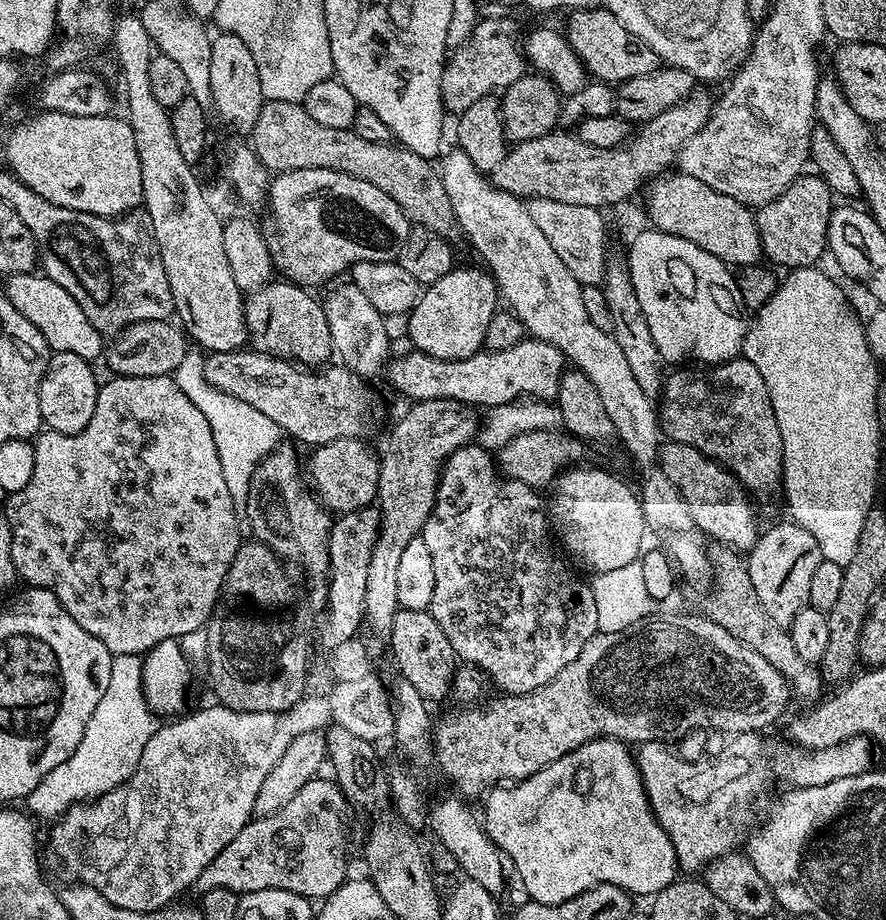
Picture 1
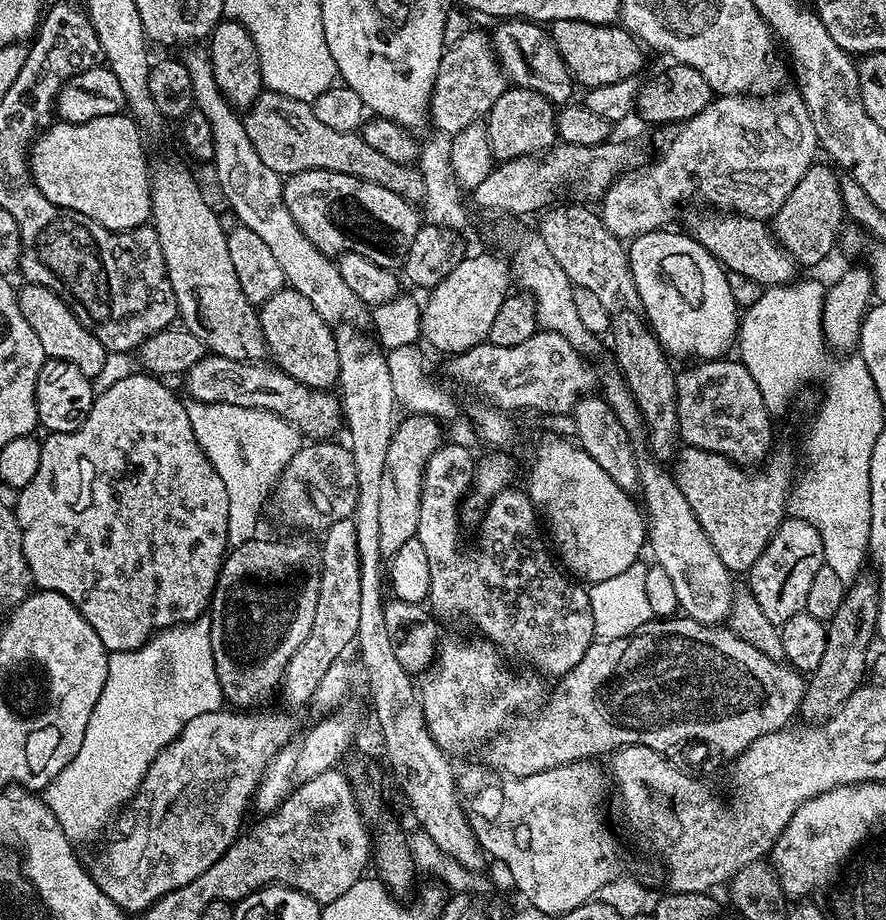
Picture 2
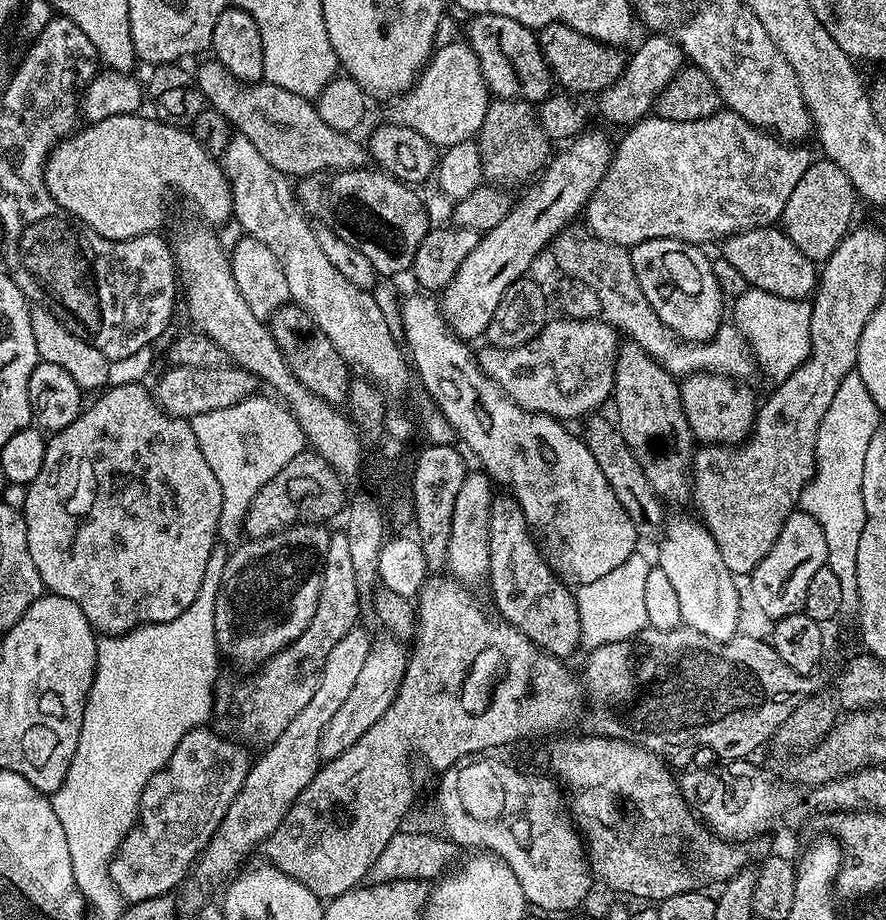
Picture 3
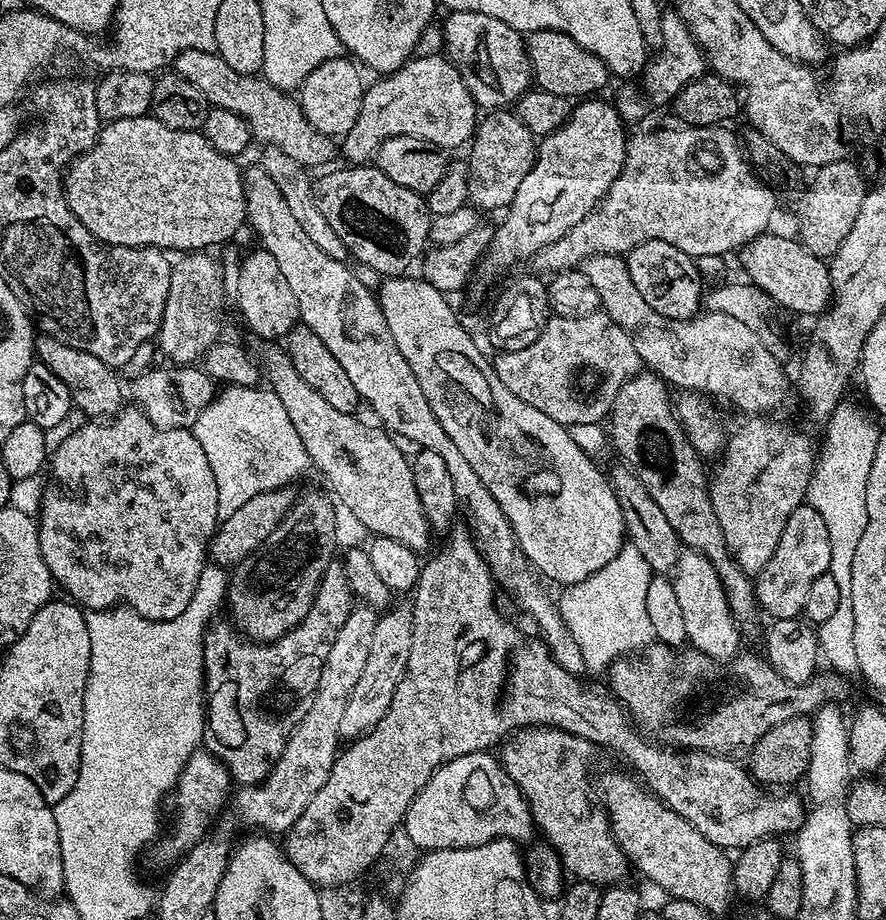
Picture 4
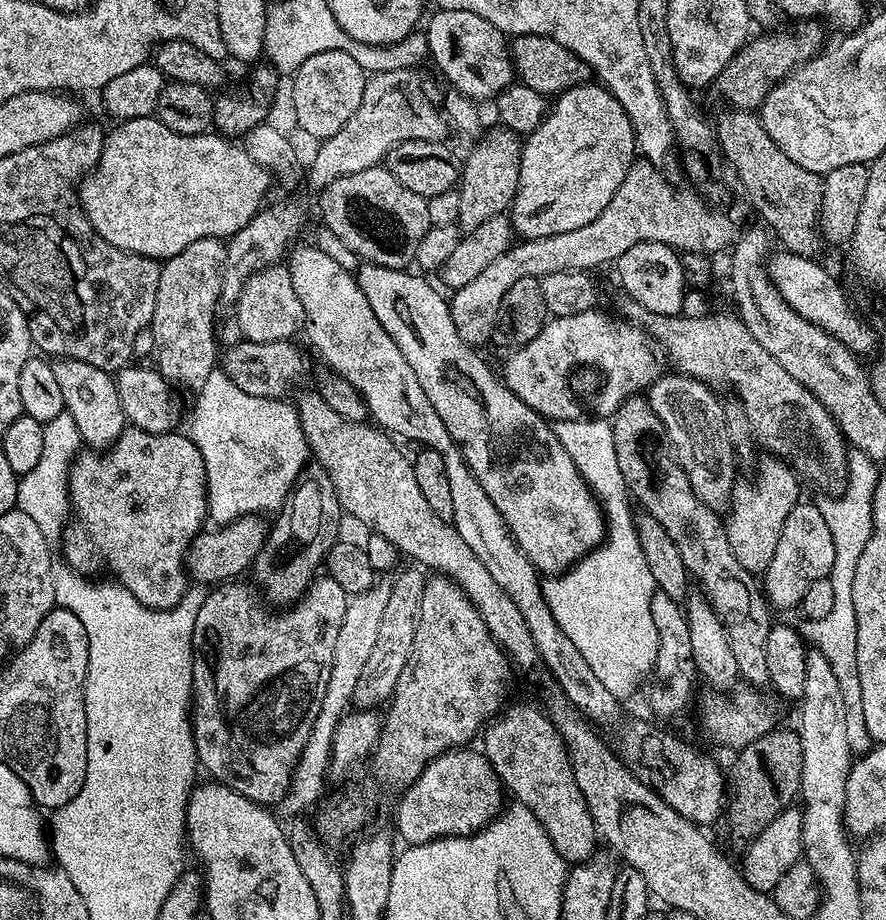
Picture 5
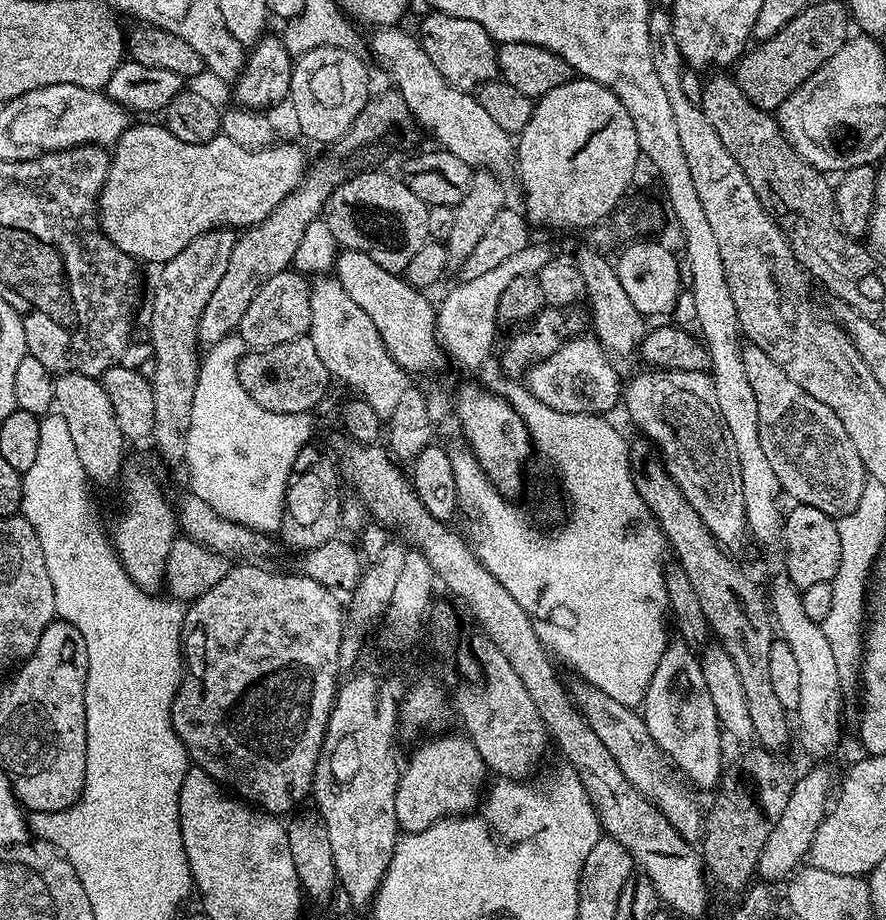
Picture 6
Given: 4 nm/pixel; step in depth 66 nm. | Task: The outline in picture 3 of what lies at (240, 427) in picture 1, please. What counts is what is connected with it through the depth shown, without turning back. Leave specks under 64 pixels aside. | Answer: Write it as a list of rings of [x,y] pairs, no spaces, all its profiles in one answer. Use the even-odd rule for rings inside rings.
[[[253,394],[247,400],[239,400],[222,410],[198,414],[190,420],[194,438],[198,438],[198,446],[202,446],[202,455],[206,462],[210,462],[218,486],[222,486],[218,533],[221,541],[241,539],[244,515],[250,510],[250,502],[254,502],[254,494],[258,494],[258,490],[262,490],[262,486],[266,486],[286,462],[306,448],[304,431],[298,426],[294,414],[279,399],[260,395]]]

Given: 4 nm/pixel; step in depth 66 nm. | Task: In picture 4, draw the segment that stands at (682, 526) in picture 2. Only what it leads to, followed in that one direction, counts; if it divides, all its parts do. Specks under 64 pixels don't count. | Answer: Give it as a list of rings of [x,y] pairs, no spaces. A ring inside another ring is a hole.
[[[681,551],[670,579],[675,597],[678,598],[679,607],[682,609],[682,619],[686,622],[687,643],[702,654],[721,662],[736,659],[741,651],[741,629],[732,617],[726,590],[711,562],[701,552]]]

